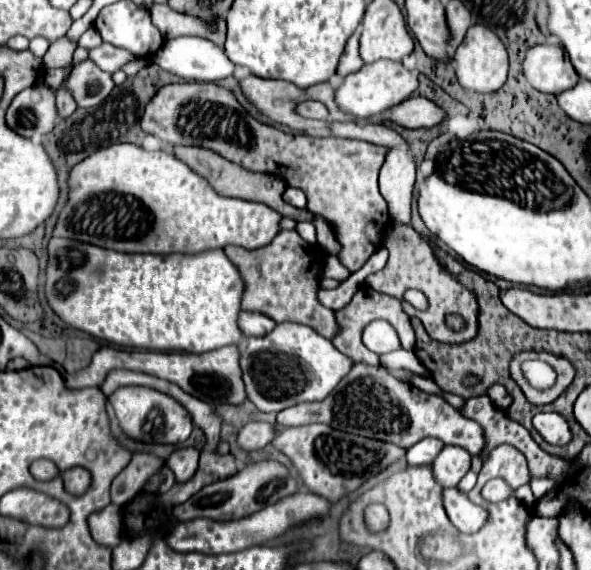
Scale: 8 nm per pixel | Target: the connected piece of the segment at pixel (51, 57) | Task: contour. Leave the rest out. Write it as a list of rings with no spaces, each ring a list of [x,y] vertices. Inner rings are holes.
[[[66,37],[54,41],[48,49],[48,53],[44,55],[42,59],[42,67],[48,71],[48,69],[54,69],[54,67],[64,67],[72,61],[72,53],[76,49],[76,43],[70,43]]]

